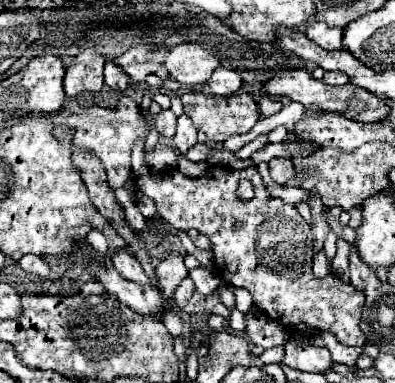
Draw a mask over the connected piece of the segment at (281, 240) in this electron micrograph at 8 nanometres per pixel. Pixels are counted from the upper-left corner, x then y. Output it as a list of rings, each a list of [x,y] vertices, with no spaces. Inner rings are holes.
[[[209,167],[205,175],[199,179],[189,179],[177,169],[165,173],[147,173],[139,177],[139,189],[155,203],[159,217],[165,223],[173,225],[175,229],[189,231],[193,227],[201,235],[209,237],[213,243],[215,267],[219,269],[221,279],[225,277],[225,283],[247,289],[253,297],[253,305],[259,311],[263,311],[269,319],[281,323],[291,333],[299,331],[311,335],[315,331],[327,331],[333,333],[341,345],[365,345],[365,335],[359,329],[365,293],[357,291],[351,283],[345,283],[331,273],[327,277],[315,277],[311,271],[313,233],[311,227],[299,215],[299,211],[293,205],[287,205],[281,199],[271,197],[265,187],[255,189],[255,199],[243,203],[235,195],[237,183],[239,175],[225,167]]]

